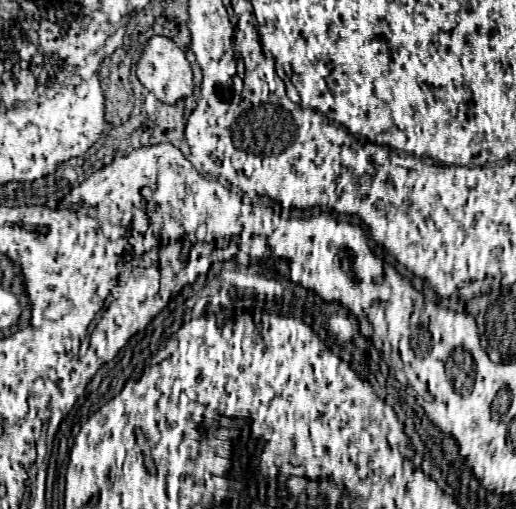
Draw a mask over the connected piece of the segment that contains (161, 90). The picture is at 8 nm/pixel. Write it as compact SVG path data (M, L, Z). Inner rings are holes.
M152 35L146 45L144 45L144 51L136 63L136 75L140 79L140 83L156 95L156 99L164 101L164 103L176 103L180 99L184 99L186 95L192 93L192 69L190 69L190 63L186 61L186 55L184 51L178 49L178 45L164 37L164 35Z

